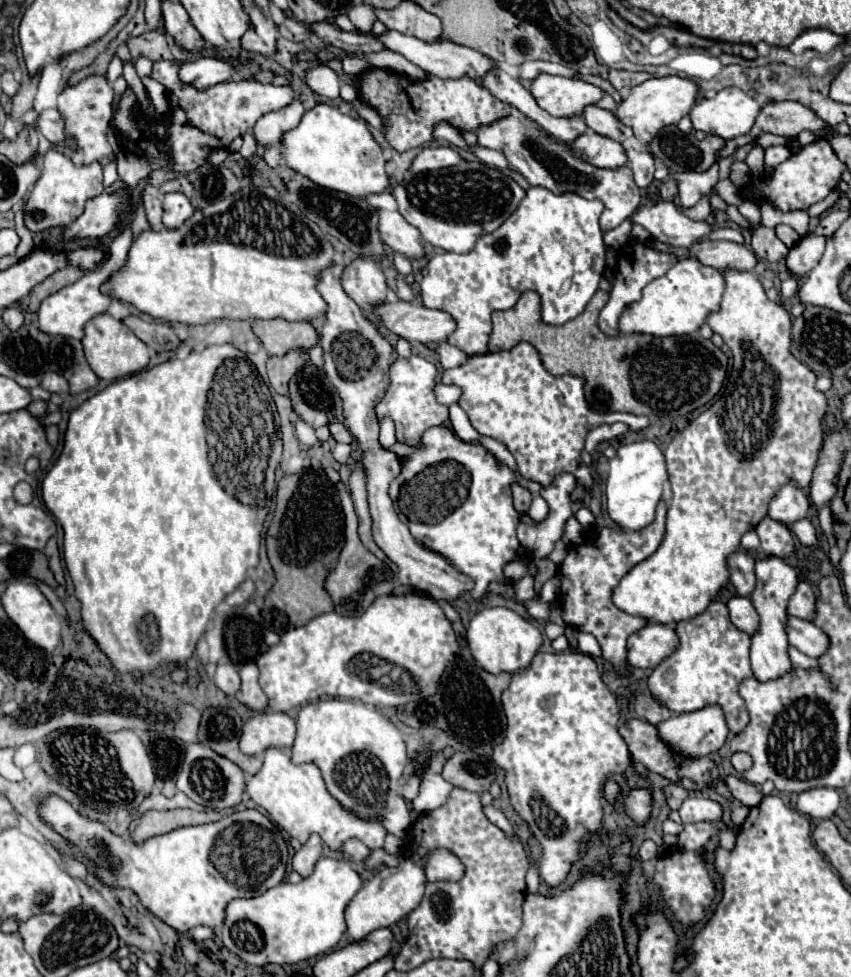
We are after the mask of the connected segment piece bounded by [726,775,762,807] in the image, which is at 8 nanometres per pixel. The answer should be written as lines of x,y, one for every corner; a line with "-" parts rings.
728,777
728,789
730,789
730,793
740,801
740,803
744,803
744,805
748,805
748,807
754,807
754,805
758,805
760,801
762,801
762,793
760,793
760,789
758,787
754,787
754,785
750,785
750,783
746,783
746,781
742,781
742,779
738,779
738,777

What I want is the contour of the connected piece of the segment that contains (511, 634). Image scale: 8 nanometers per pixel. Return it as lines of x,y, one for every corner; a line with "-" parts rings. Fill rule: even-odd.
484,607
472,617
466,629
466,641
468,641
470,653
474,655
476,663
482,669
486,669
488,673
500,673
500,671
514,673
530,665
532,657
542,645
542,635
528,619
520,617
508,607

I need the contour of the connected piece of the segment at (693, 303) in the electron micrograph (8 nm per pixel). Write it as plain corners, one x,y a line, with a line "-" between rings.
682,259
672,265
666,275
650,281
642,291
642,299
624,309
620,317
620,333
648,333
658,337
694,333
708,317
710,311
720,307
724,293
724,277
718,269
706,267
694,259

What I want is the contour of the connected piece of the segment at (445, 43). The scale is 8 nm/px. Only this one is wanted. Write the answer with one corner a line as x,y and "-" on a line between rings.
388,29
386,33
376,35
376,39
384,47
402,53
408,61
412,61
414,65
418,65
426,73
430,73
434,77
442,77
442,79
460,79
460,77
466,77
466,75
476,79
476,77
482,77
486,71
490,71
494,67
494,63
488,57
484,57
482,53
478,53
474,49
468,49
464,45
456,45
456,43
452,43
448,39
442,39
442,37
428,43
428,41
420,41
418,37
408,37
404,33
396,33
396,31

